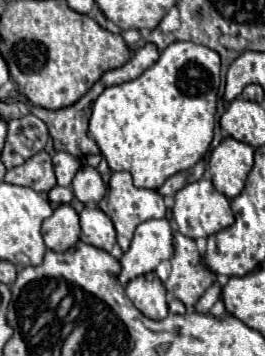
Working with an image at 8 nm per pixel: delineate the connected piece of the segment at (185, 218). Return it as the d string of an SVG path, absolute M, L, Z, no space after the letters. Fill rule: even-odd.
M199 179L199 181L185 185L175 195L175 205L173 205L171 213L173 213L173 219L177 223L179 233L183 233L185 237L191 237L191 239L209 237L209 235L233 225L233 221L235 221L233 211L229 207L229 199L223 193L215 191L215 187L211 185L209 179Z

